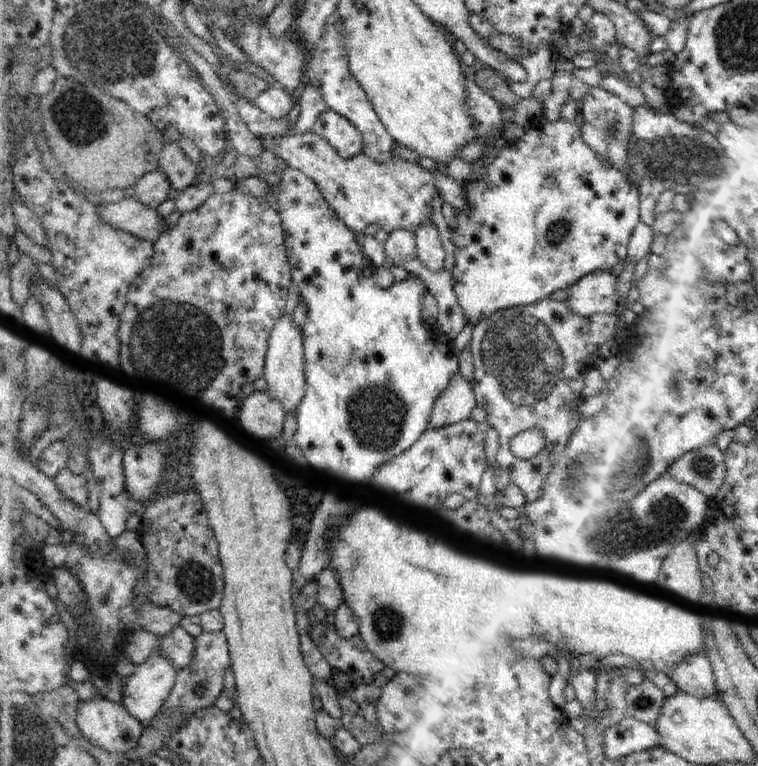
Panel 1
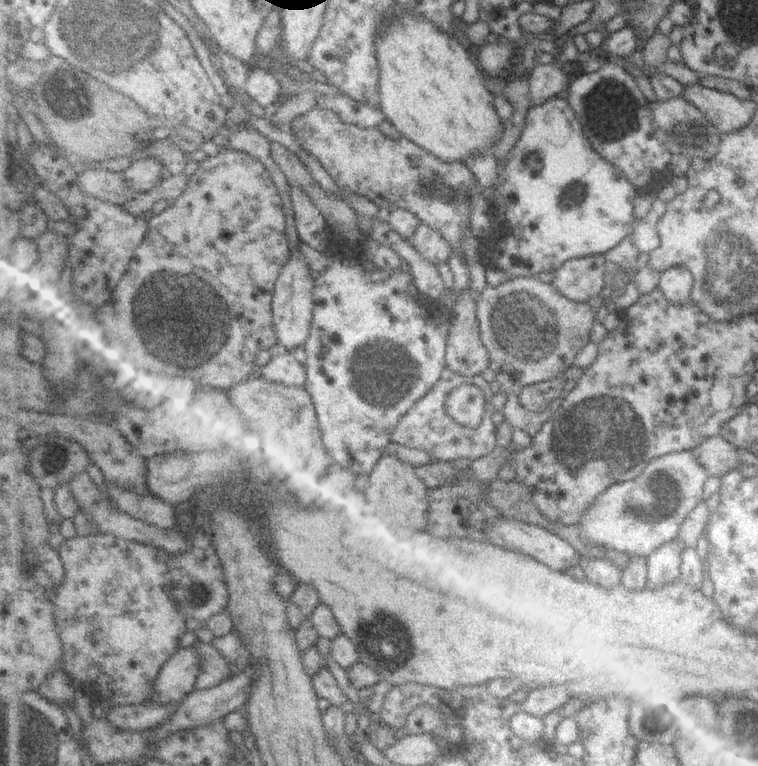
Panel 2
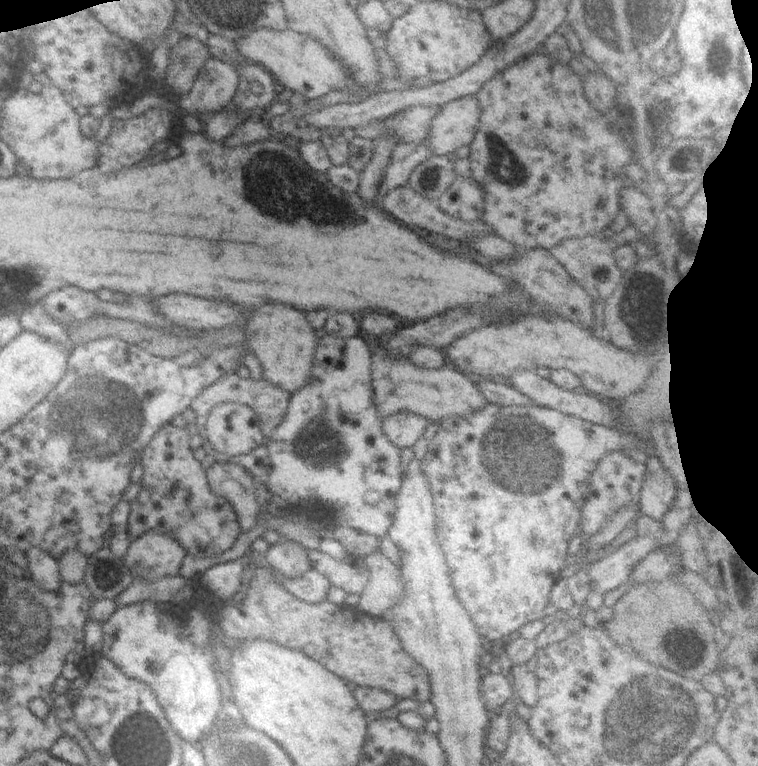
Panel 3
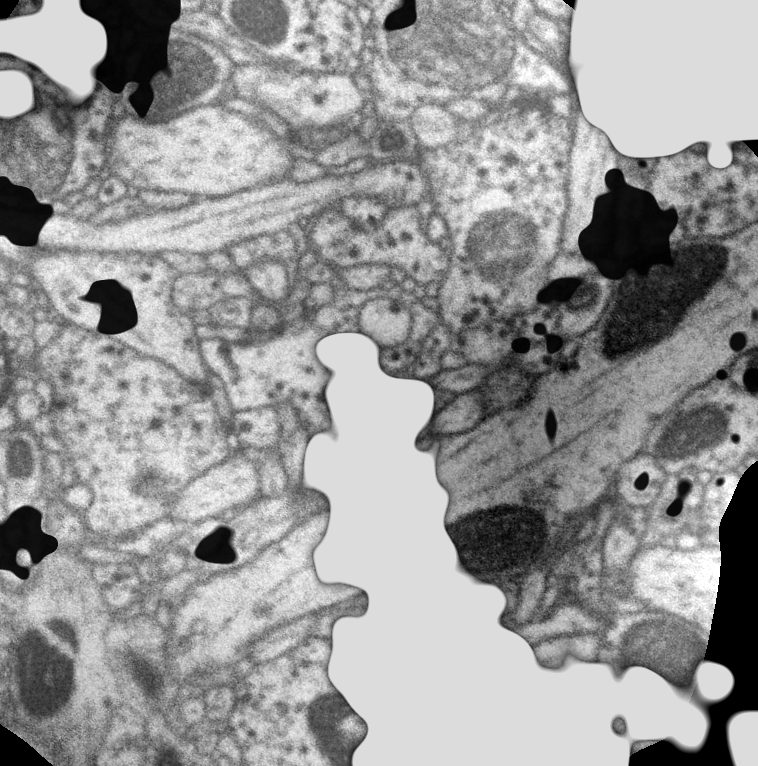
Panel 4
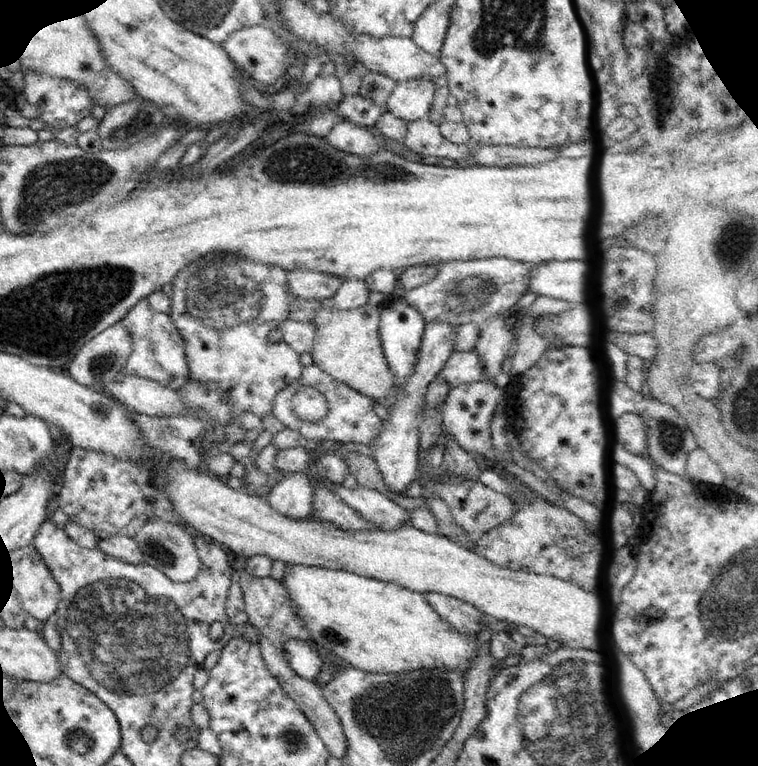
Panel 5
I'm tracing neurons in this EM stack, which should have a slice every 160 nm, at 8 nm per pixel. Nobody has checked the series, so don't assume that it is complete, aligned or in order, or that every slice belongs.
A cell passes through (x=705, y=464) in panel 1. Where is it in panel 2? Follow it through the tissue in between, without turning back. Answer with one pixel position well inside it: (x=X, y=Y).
(x=718, y=457)

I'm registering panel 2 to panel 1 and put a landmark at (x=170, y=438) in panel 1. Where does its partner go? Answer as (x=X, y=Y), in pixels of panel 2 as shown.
(x=174, y=455)

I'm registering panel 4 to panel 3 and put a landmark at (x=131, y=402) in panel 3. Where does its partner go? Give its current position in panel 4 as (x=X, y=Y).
(x=488, y=280)

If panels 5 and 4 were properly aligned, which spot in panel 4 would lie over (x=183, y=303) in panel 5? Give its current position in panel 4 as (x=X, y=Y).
(x=536, y=364)

